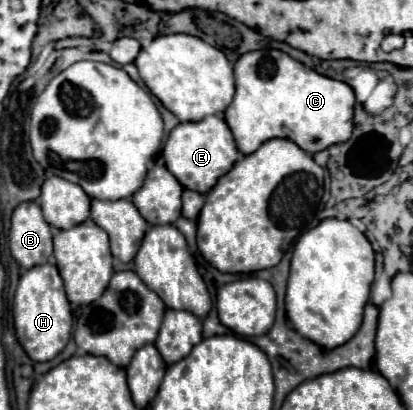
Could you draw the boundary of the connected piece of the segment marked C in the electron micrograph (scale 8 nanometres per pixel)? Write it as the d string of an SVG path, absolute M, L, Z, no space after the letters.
M282 50L246 52L234 64L236 93L224 112L236 146L242 154L252 154L272 138L288 138L304 152L316 154L352 136L354 92L348 84L326 78L304 66Z

